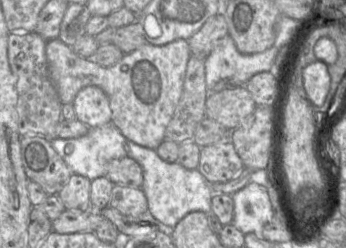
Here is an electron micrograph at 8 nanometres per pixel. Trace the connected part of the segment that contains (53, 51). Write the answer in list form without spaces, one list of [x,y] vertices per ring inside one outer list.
[[[59,38],[47,41],[49,74],[61,103],[73,103],[78,92],[87,86],[101,88],[109,98],[111,123],[130,141],[156,150],[183,93],[187,63],[191,57],[188,40],[177,39],[166,45],[145,43],[111,67],[103,67],[91,58],[83,58]]]

